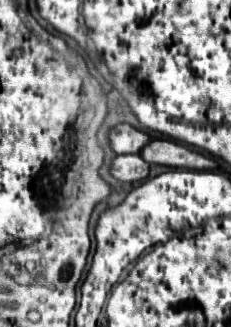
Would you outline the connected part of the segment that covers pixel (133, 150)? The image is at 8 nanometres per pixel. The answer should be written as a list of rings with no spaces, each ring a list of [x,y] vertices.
[[[118,124],[110,130],[110,148],[116,154],[138,154],[138,150],[150,142],[150,136],[130,124]]]

